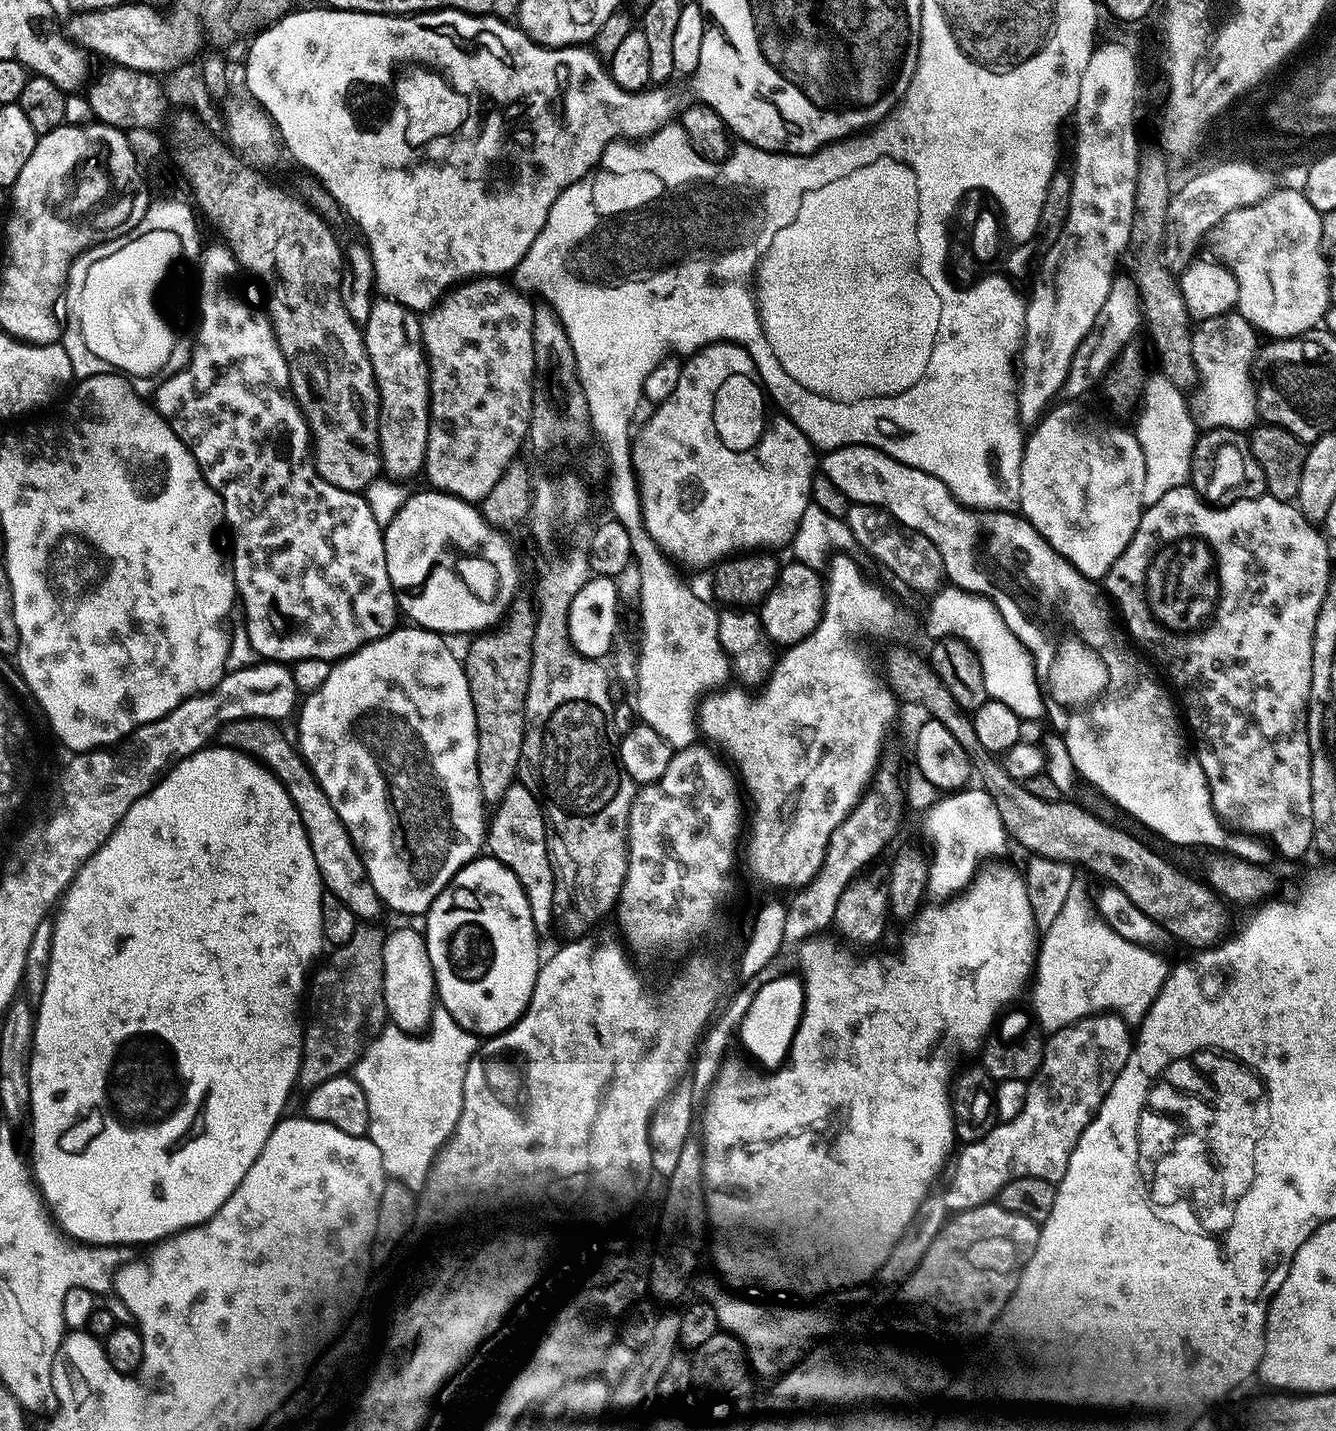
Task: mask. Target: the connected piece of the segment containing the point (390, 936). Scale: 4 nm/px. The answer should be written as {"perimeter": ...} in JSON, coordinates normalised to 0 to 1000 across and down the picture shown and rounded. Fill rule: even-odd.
{"perimeter":[[[298,648],[288,653],[287,694],[289,697],[290,709],[296,718],[309,723],[317,720],[316,718],[323,710],[323,703],[326,702],[326,695],[320,662],[317,652],[313,648]]]}

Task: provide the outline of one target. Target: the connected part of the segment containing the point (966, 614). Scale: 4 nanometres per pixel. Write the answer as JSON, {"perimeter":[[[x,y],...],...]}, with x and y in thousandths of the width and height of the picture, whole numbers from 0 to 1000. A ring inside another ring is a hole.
{"perimeter":[[[715,410],[704,410],[697,419],[698,423],[695,425],[695,448],[700,449],[706,444],[716,444],[722,447],[731,455],[731,459],[735,465],[735,474],[738,477],[738,482],[742,488],[756,493],[756,496],[759,496],[759,499],[762,499],[764,504],[769,505],[777,502],[778,500],[781,501],[783,498],[783,487],[778,480],[778,476],[775,474],[775,462],[768,454],[768,451],[765,451],[765,449],[759,446],[756,437],[753,437],[746,424],[737,416],[731,416],[730,414],[721,414]]]}

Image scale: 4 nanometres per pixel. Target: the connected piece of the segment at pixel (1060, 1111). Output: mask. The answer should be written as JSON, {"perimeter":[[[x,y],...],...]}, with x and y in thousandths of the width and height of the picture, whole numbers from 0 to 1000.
{"perimeter":[[[818,709],[787,722],[781,731],[778,746],[769,755],[769,764],[765,776],[757,783],[749,783],[746,786],[743,785],[737,794],[732,795],[728,799],[725,799],[719,804],[719,809],[717,805],[710,833],[701,837],[701,843],[710,844],[710,848],[715,848],[728,844],[730,841],[740,841],[760,822],[777,822],[783,823],[787,827],[793,827],[798,820],[801,806],[804,801],[807,801],[807,795],[810,795],[810,790],[816,787],[828,765],[831,765],[831,759],[834,759],[837,751],[840,751],[843,739],[846,739],[849,724],[844,720],[846,718],[841,709]]]}

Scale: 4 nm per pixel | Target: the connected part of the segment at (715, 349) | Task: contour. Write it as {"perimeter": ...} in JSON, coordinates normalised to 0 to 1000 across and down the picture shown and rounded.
{"perimeter":[[[537,239],[517,247],[509,255],[507,270],[501,278],[493,280],[490,283],[491,289],[482,296],[476,310],[472,311],[473,324],[476,326],[476,332],[479,336],[479,350],[482,354],[484,370],[490,376],[490,379],[504,392],[510,395],[519,394],[521,397],[535,395],[537,393],[553,386],[555,384],[582,384],[588,380],[592,381],[595,376],[600,359],[608,347],[608,318],[609,314],[607,309],[597,300],[597,298],[591,291],[587,290],[573,276],[569,268],[569,262],[561,250],[561,247],[554,241],[547,239]]]}

